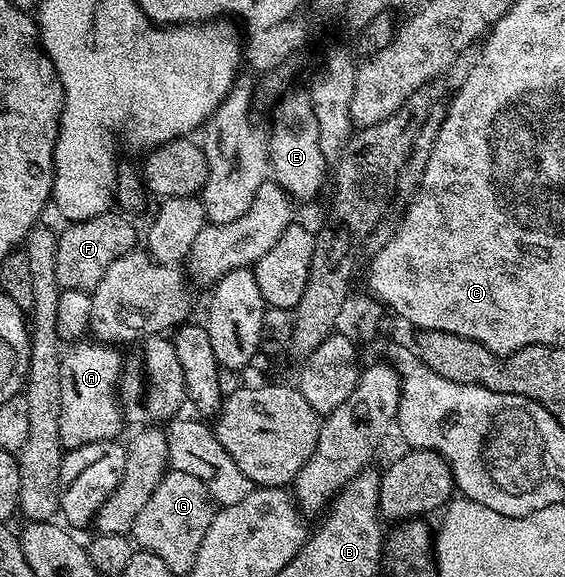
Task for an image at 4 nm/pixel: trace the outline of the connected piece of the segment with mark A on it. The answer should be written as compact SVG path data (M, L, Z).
M81 341L69 346L60 361L62 397L58 437L65 449L90 445L107 439L115 440L122 424L118 384L122 374L122 355L115 346L99 341Z

